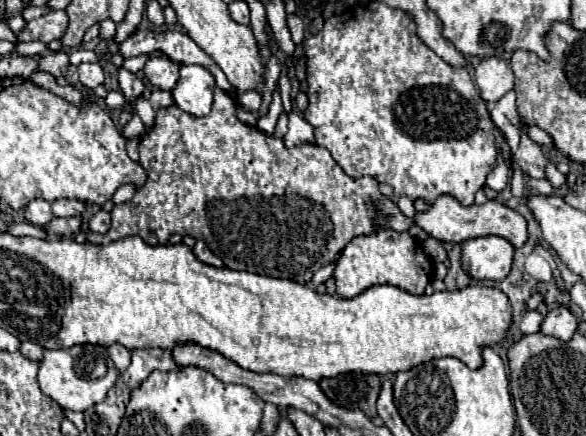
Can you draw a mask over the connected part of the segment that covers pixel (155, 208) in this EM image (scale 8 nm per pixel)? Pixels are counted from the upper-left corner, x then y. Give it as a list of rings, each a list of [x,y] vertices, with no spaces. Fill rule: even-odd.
[[[215,88],[215,100],[213,100],[213,108],[209,112],[209,116],[205,118],[195,118],[195,116],[189,116],[187,112],[183,112],[181,108],[177,106],[171,106],[171,108],[161,108],[157,110],[157,120],[155,120],[155,128],[141,140],[139,144],[139,162],[141,166],[147,170],[147,182],[141,190],[135,192],[135,196],[129,200],[129,202],[123,202],[123,204],[117,204],[113,210],[111,210],[111,228],[107,234],[97,234],[97,232],[87,232],[87,238],[89,242],[93,244],[109,244],[113,240],[121,240],[121,238],[127,238],[127,236],[141,236],[143,242],[147,242],[149,246],[161,246],[161,244],[167,244],[169,236],[171,234],[179,234],[179,236],[193,236],[193,238],[201,238],[205,240],[211,248],[213,248],[213,254],[219,256],[225,266],[229,266],[231,270],[247,270],[247,272],[261,272],[263,276],[273,276],[273,278],[289,278],[289,280],[295,280],[299,284],[307,284],[311,282],[311,276],[325,264],[333,262],[333,258],[337,258],[337,252],[343,250],[347,246],[349,240],[353,240],[355,236],[359,234],[371,234],[373,232],[373,224],[381,224],[383,228],[393,228],[397,232],[403,232],[411,226],[413,220],[409,220],[407,216],[403,216],[397,208],[395,202],[391,202],[389,198],[383,198],[381,192],[379,192],[379,184],[373,180],[373,178],[351,178],[343,172],[343,168],[333,160],[331,152],[323,146],[317,146],[317,144],[301,144],[301,146],[295,146],[295,148],[285,148],[283,146],[283,140],[279,138],[273,138],[273,136],[267,136],[265,132],[257,130],[255,126],[249,126],[249,124],[243,124],[237,120],[235,112],[237,112],[237,102],[221,88]],[[375,202],[381,202],[383,206],[383,212],[381,214],[375,214],[373,208],[375,208]]]

